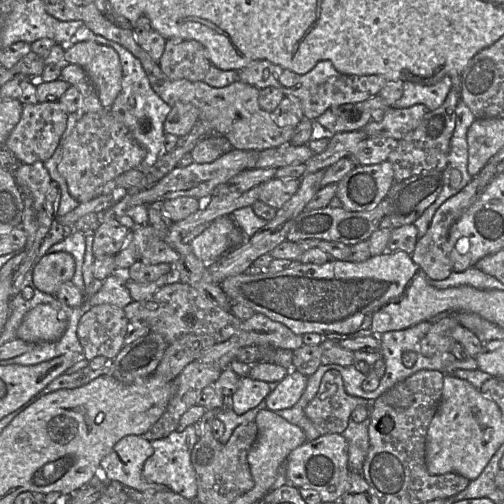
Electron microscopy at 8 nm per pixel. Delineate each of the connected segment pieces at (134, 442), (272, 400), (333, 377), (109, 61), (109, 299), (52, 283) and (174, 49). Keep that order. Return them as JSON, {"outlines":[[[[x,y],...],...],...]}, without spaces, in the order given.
{"outlines":[[[[127,435],[101,460],[101,474],[108,482],[118,481],[124,488],[139,491],[171,491],[165,485],[148,482],[143,478],[143,465],[152,454],[151,443],[143,436]]],[[[291,369],[267,396],[267,408],[275,412],[293,407],[304,393],[307,380],[307,376],[295,369]]],[[[330,370],[324,374],[317,394],[305,408],[305,414],[321,435],[342,434],[348,426],[352,412],[358,406],[369,406],[370,413],[370,403],[372,402],[367,399],[349,395],[345,391],[340,372]]],[[[83,41],[65,46],[64,59],[87,72],[101,104],[110,109],[121,91],[122,66],[118,53],[109,46]]],[[[115,270],[103,281],[102,288],[88,298],[91,307],[100,304],[111,304],[123,309],[130,304],[133,300],[126,288],[128,280],[128,270]]],[[[67,252],[45,254],[34,265],[32,280],[34,286],[46,294],[55,295],[61,284],[72,280],[75,260]]],[[[166,39],[159,61],[161,71],[170,79],[204,81],[212,65],[205,47],[196,40]]]]}

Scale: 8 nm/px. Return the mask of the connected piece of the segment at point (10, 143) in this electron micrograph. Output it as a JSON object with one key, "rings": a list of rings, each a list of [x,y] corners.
{"rings":[[[38,102],[24,105],[21,118],[2,147],[6,148],[20,164],[46,162],[54,154],[67,127],[68,115],[58,102]]]}

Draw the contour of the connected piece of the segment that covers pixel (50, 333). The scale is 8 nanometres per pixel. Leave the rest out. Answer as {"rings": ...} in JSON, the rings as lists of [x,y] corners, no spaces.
{"rings":[[[39,304],[24,315],[16,338],[30,344],[54,342],[61,338],[67,325],[62,312],[49,304]]]}

